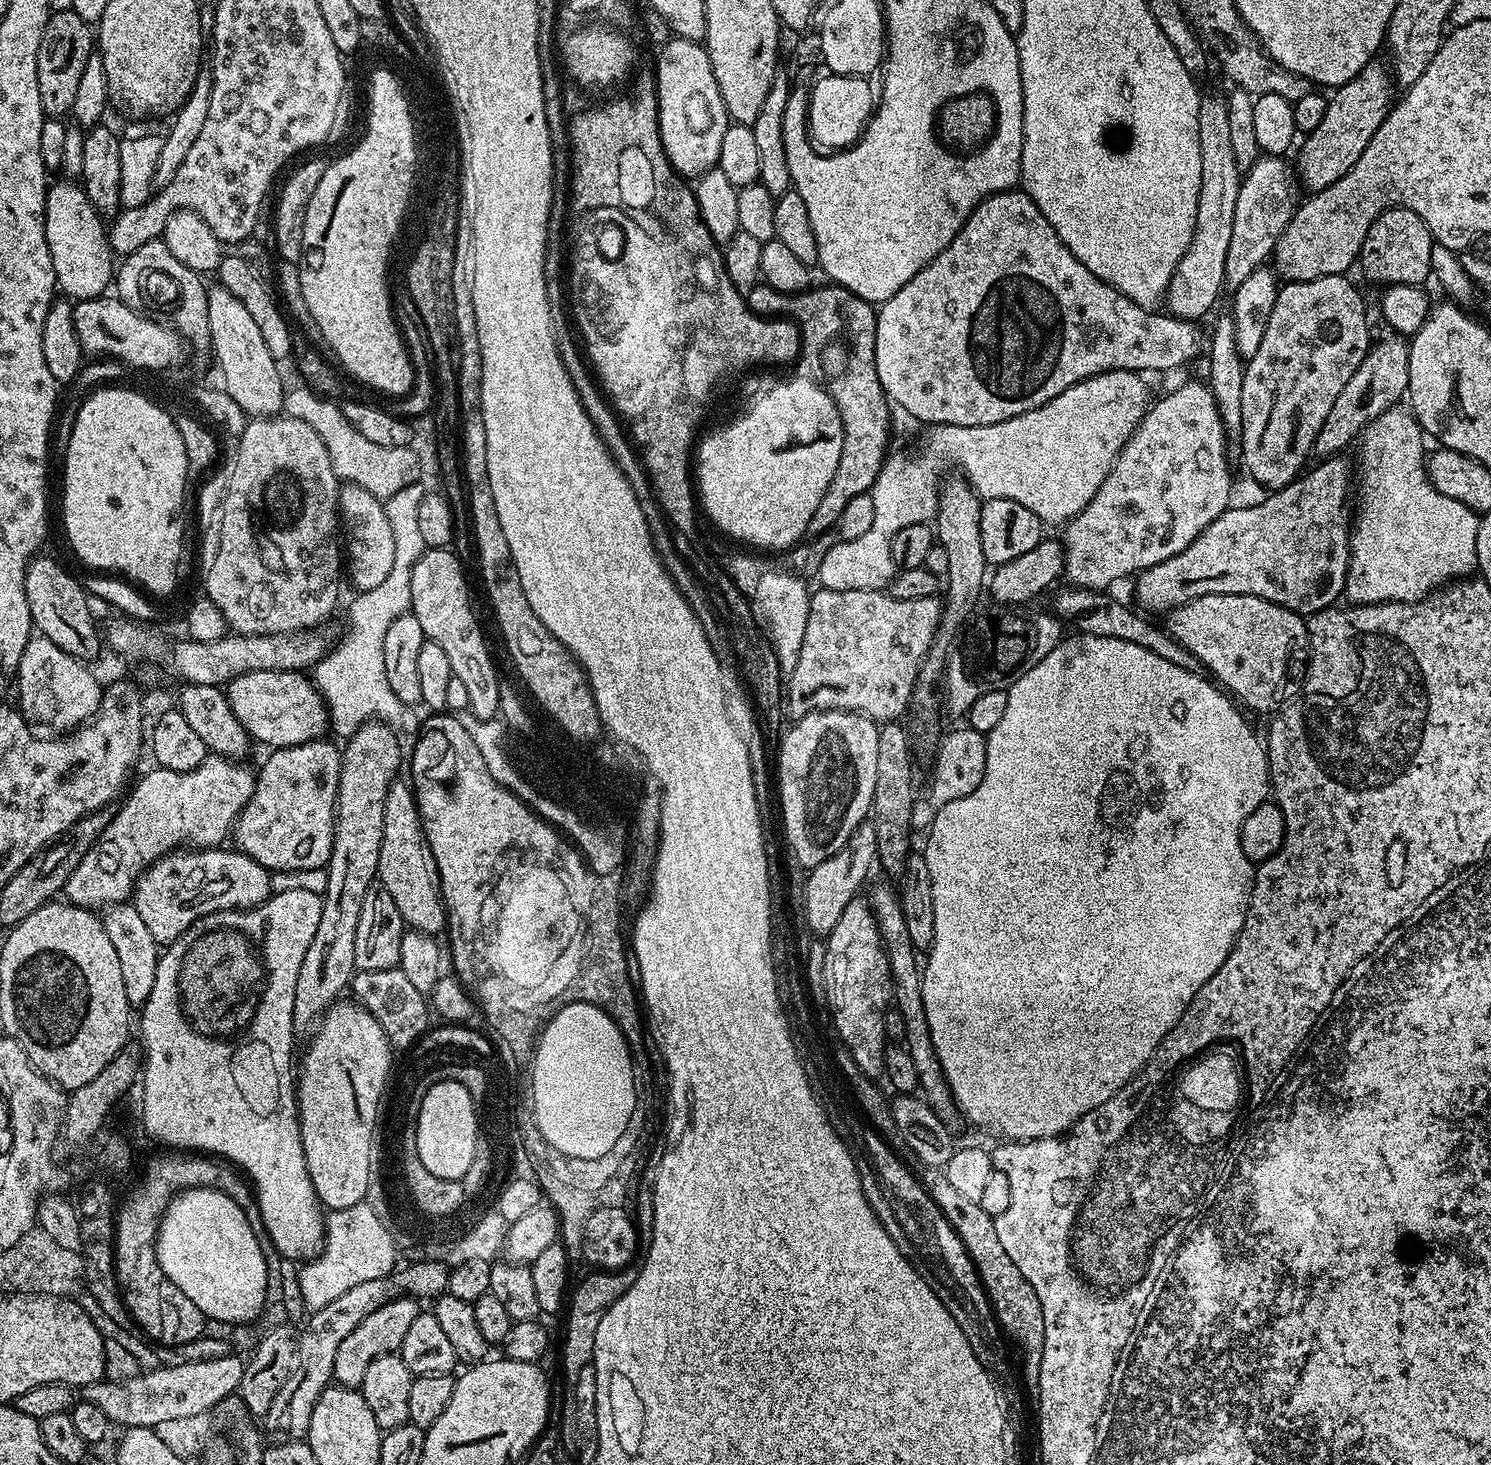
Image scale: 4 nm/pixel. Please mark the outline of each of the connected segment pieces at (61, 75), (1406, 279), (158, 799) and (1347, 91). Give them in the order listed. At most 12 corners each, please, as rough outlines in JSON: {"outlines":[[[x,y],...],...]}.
{"outlines":[[[77,12],[49,17],[38,46],[45,117],[71,113],[93,29]],[[1409,208],[1370,226],[1358,268],[1379,286],[1423,285],[1434,245]],[[153,767],[63,891],[123,904],[154,861],[223,845],[253,769]],[[1373,58],[1328,96],[1294,160],[1309,193],[1362,158],[1394,103]]]}

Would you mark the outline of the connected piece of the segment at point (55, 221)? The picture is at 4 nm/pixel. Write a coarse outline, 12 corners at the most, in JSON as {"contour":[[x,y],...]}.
{"contour":[[79,183],[49,187],[44,225],[57,289],[105,295],[114,253]]}

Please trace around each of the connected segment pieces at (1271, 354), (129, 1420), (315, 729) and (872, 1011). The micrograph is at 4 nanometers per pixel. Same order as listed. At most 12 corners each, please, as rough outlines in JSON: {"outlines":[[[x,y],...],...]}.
{"outlines":[[[1347,275],[1285,283],[1245,363],[1238,451],[1305,471],[1368,353]],[[239,1355],[83,1385],[113,1425],[211,1413],[239,1389]],[[304,672],[228,681],[234,718],[269,749],[321,739],[328,705]],[[857,898],[826,936],[832,1025],[858,1070],[884,1076],[892,975]]]}

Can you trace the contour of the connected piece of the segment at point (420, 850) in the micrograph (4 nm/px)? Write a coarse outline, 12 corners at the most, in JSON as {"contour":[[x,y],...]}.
{"contour":[[391,784],[379,887],[413,932],[446,928],[416,793]]}

